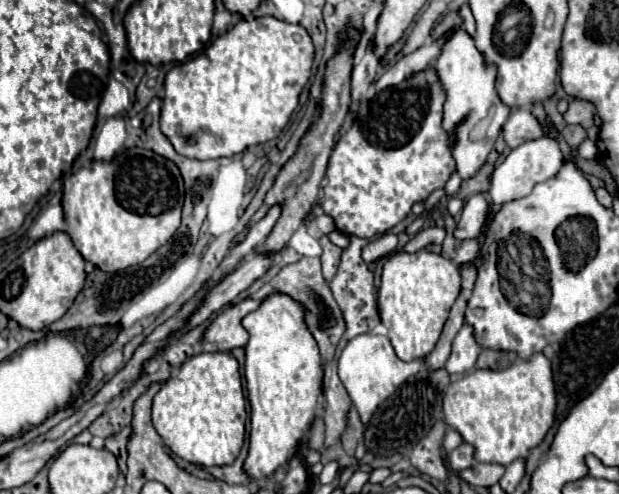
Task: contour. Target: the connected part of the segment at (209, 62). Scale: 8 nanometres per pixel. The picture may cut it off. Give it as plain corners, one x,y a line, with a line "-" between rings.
276,17
238,21
230,31
212,41
198,57
172,67
166,75
160,129
176,153
190,159
218,159
242,153
246,147
276,139
298,107
298,97
312,75
314,45
302,25
290,25

